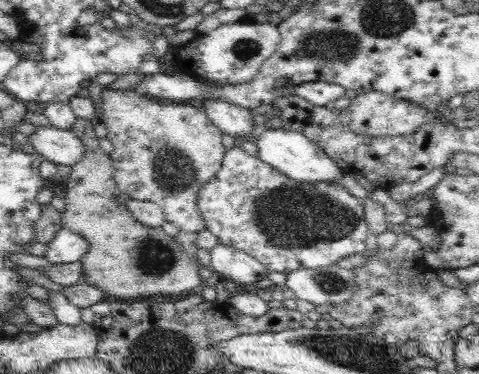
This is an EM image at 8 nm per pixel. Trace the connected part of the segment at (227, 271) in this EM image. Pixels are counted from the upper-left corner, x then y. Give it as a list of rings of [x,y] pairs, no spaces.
[[[218,244],[209,253],[214,271],[226,279],[244,285],[268,279],[269,270],[241,250]]]

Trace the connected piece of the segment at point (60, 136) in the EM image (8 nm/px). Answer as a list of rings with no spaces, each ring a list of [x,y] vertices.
[[[38,126],[29,140],[38,154],[56,165],[72,167],[85,158],[84,144],[70,130]]]

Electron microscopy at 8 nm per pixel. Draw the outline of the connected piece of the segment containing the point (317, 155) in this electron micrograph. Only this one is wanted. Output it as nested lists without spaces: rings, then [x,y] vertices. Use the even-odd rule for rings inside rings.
[[[264,128],[256,140],[257,158],[296,183],[333,184],[338,183],[338,180],[345,175],[345,172],[332,158],[329,158],[316,144],[313,144],[299,132],[283,128]]]

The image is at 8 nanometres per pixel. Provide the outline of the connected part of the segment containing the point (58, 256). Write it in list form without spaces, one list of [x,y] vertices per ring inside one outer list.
[[[68,228],[58,230],[46,245],[48,249],[42,256],[51,264],[70,264],[80,260],[84,252],[88,252],[88,241]]]

